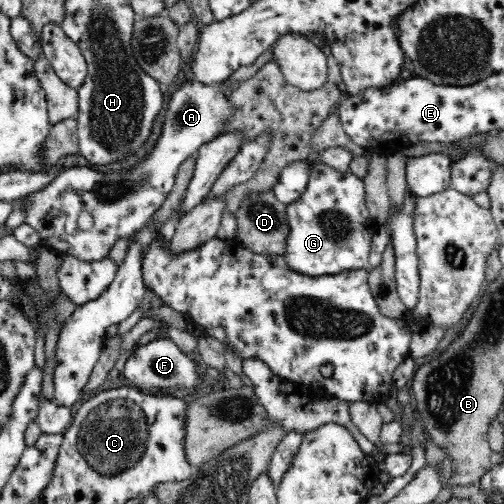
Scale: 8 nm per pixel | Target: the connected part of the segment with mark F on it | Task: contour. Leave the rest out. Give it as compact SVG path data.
M156 338L148 344L138 346L126 359L124 366L124 377L127 386L136 386L142 392L156 395L162 388L170 389L179 387L180 390L192 388L200 381L194 362L188 358L187 353L182 351L179 346L166 338Z

